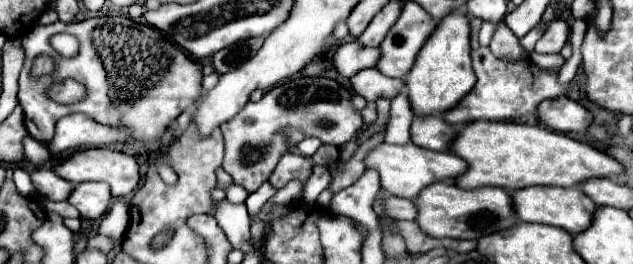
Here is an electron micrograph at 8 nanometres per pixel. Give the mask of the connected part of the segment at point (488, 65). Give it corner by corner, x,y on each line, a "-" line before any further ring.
479,47
473,51
473,69
477,75
477,85
473,87
473,91
457,107
443,113
443,119
457,127
467,125
477,119
509,121
509,119
517,119
523,115
535,115
537,105
541,101
561,97
573,89
573,83
561,85
557,81
557,73
553,73
549,69
541,69
529,61
497,59
489,51
489,47

